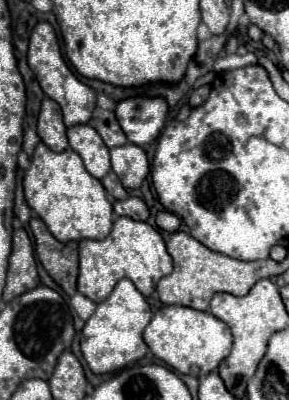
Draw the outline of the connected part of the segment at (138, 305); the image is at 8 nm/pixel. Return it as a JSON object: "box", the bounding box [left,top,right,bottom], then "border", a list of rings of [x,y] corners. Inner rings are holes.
{"box":[81,279,151,375],"border":[[[121,279],[113,293],[97,305],[97,311],[85,323],[81,331],[81,351],[95,375],[105,375],[127,367],[129,363],[139,361],[147,353],[147,345],[143,341],[143,329],[151,321],[151,309],[145,297],[135,289],[129,279]]]}

